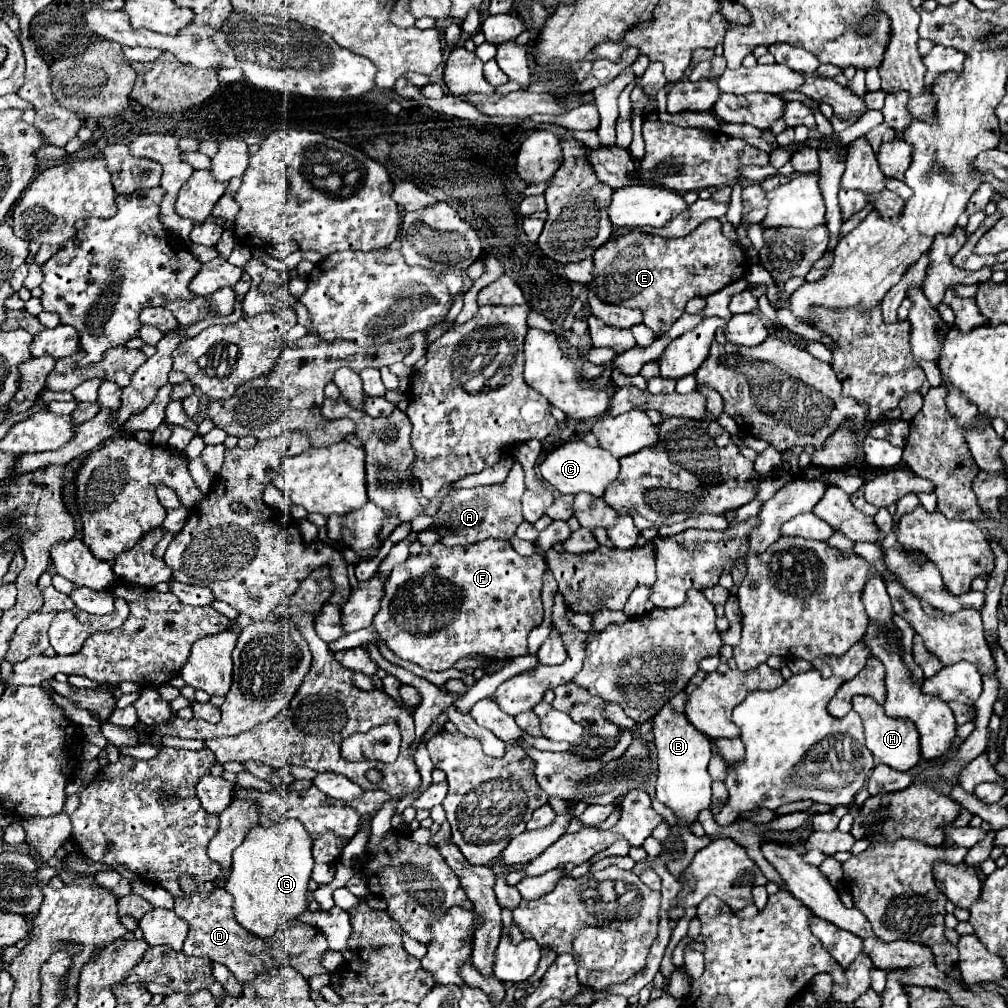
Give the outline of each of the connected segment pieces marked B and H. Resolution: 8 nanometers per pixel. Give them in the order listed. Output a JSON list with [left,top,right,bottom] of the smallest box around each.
[[653,693,713,829],[853,695,921,771]]

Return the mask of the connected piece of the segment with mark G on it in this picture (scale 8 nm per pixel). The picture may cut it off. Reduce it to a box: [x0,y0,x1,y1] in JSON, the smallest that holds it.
[225,819,313,937]

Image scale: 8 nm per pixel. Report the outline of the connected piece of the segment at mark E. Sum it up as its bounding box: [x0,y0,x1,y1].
[593,219,749,333]

